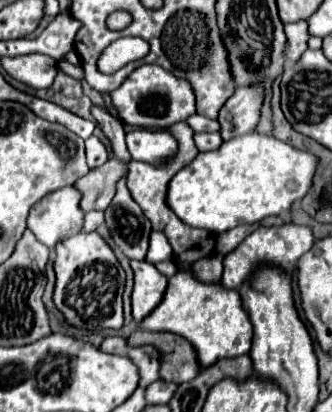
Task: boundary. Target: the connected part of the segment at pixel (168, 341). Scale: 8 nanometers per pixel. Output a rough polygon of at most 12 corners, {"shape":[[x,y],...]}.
{"shape":[[136,330],[130,346],[162,350],[162,380],[200,374],[194,346],[170,332]]}

